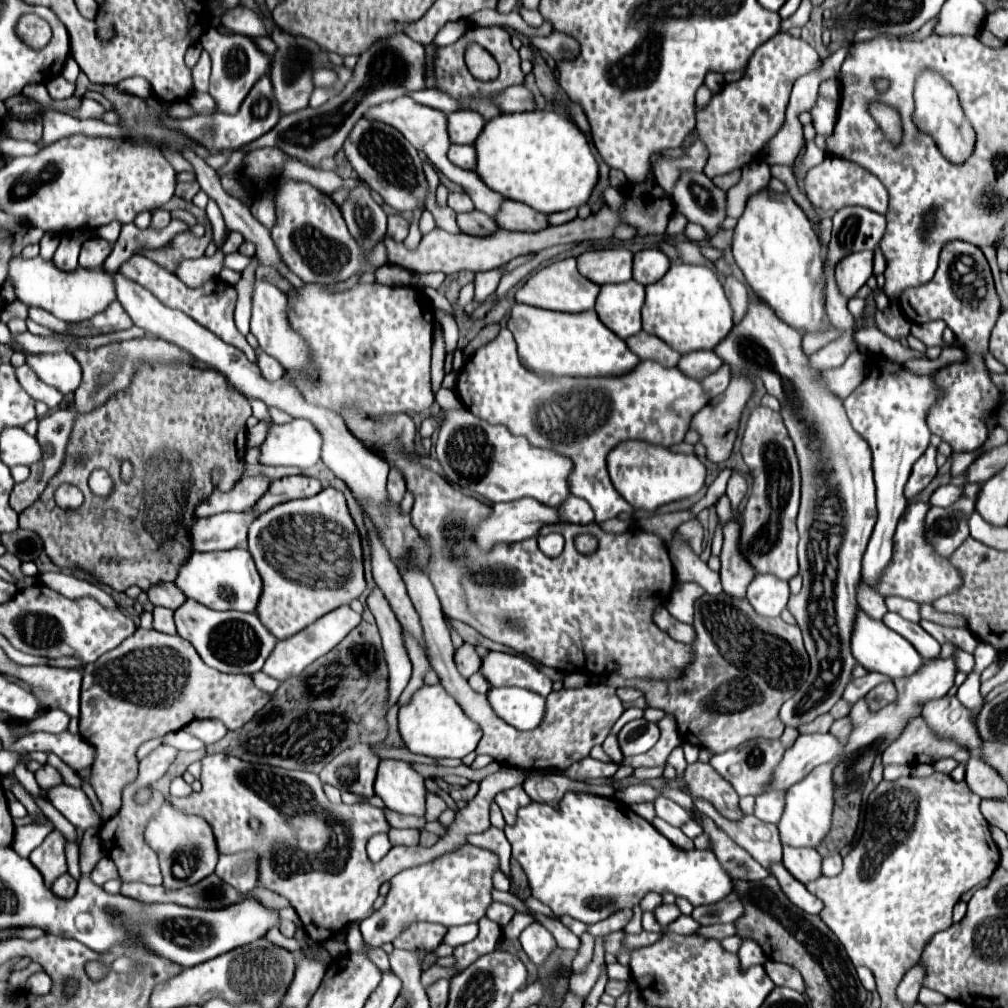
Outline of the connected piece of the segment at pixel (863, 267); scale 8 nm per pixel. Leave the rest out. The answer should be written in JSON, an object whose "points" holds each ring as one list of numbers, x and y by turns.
{"points":[[871,251,851,253,851,257,843,259,835,269,839,293,843,293,843,297,847,299,855,297,855,293,867,283,871,275,873,275,873,253]]}

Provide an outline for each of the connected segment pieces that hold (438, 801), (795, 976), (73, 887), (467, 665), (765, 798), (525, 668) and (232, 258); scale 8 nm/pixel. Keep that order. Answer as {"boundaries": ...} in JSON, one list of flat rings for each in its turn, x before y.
{"boundaries":[[[427,793,425,813,425,819,427,822,438,820,441,813,447,808,448,806,442,798,433,793]],[[767,961,765,965,765,971,767,975,771,977,771,981,775,985,783,985,783,987,791,987,799,993,805,993,805,983,803,983,803,977,799,975,797,969,793,969,791,965,783,965,783,963,777,963,777,961]],[[67,873,63,877,59,877,55,883,53,883,53,893,61,899,71,899,77,891,77,881]],[[463,643,455,651,455,665,465,679,469,679,473,673,477,673,479,671,479,655,475,653,475,647]],[[771,791,759,795,755,801,755,817,759,817,761,821,777,823,785,807,785,795,787,791]],[[487,651,481,657,481,673,493,687,523,687,541,697,551,693,551,679,519,655]],[[234,252,224,257,224,267,242,272,251,262,251,258]]]}

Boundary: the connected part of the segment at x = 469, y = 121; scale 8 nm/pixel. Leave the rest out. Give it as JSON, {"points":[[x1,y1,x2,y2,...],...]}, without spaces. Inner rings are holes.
{"points":[[453,111,447,115,447,133,451,143,473,145,485,121,475,111]]}

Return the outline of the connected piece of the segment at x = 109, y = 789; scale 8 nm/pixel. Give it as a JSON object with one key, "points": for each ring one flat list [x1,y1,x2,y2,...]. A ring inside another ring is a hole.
{"points":[[137,629,127,641,117,649,101,655,95,663,83,669,81,687,81,715,79,733,97,749,97,759,91,769,91,785,101,803,101,815,111,819,121,809,121,791,127,783,137,777,137,757,135,751,147,739,161,737,169,731,179,731,195,719,219,719,227,729,241,729,247,721,255,717,271,701,271,693,263,693,255,687,251,675,239,673,229,675,211,669,197,655,193,645,179,635,165,635,155,629]]}

